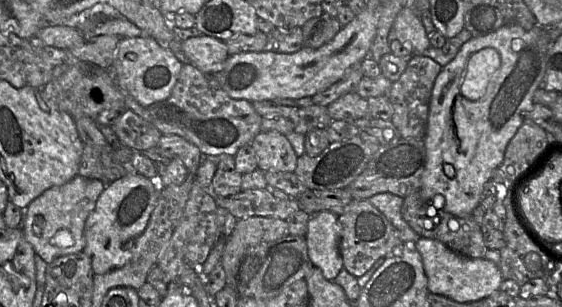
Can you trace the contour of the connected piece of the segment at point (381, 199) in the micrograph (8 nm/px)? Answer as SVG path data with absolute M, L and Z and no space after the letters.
M379 193L370 197L369 202L376 207L398 230L403 242L415 242L419 236L402 216L403 198L391 193Z

